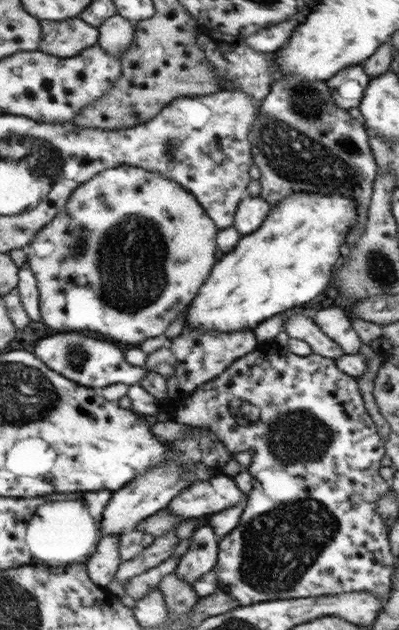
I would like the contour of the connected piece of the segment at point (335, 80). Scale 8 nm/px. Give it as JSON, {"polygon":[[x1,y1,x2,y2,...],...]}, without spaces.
{"polygon":[[356,63,341,70,333,78,326,80,333,91,334,102,341,108,359,107,364,89,370,77,365,73,362,63]]}

